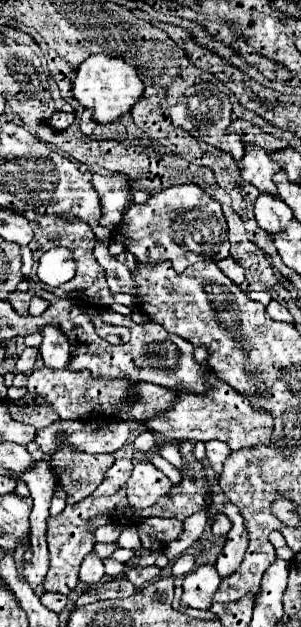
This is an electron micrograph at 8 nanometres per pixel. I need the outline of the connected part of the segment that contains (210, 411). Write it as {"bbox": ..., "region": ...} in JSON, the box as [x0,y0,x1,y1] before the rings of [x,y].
{"bbox":[144,380,272,450],"region":[[[222,380],[214,384],[214,392],[208,392],[206,396],[194,396],[188,392],[178,392],[178,396],[180,400],[168,412],[144,422],[144,428],[162,432],[170,440],[222,440],[232,450],[258,444],[268,446],[272,440],[272,414],[268,410],[256,410],[244,394],[232,390]]]}

